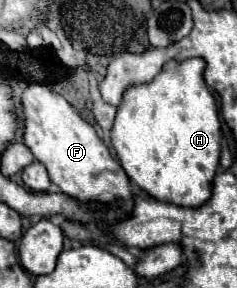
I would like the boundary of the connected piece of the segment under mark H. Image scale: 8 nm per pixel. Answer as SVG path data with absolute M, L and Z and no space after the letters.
M199 57L183 63L171 61L151 83L129 87L111 131L113 149L127 177L153 199L163 199L165 203L175 203L179 207L199 207L199 203L205 203L211 197L215 171L219 169L221 121L215 97L203 81L203 67L205 61Z

